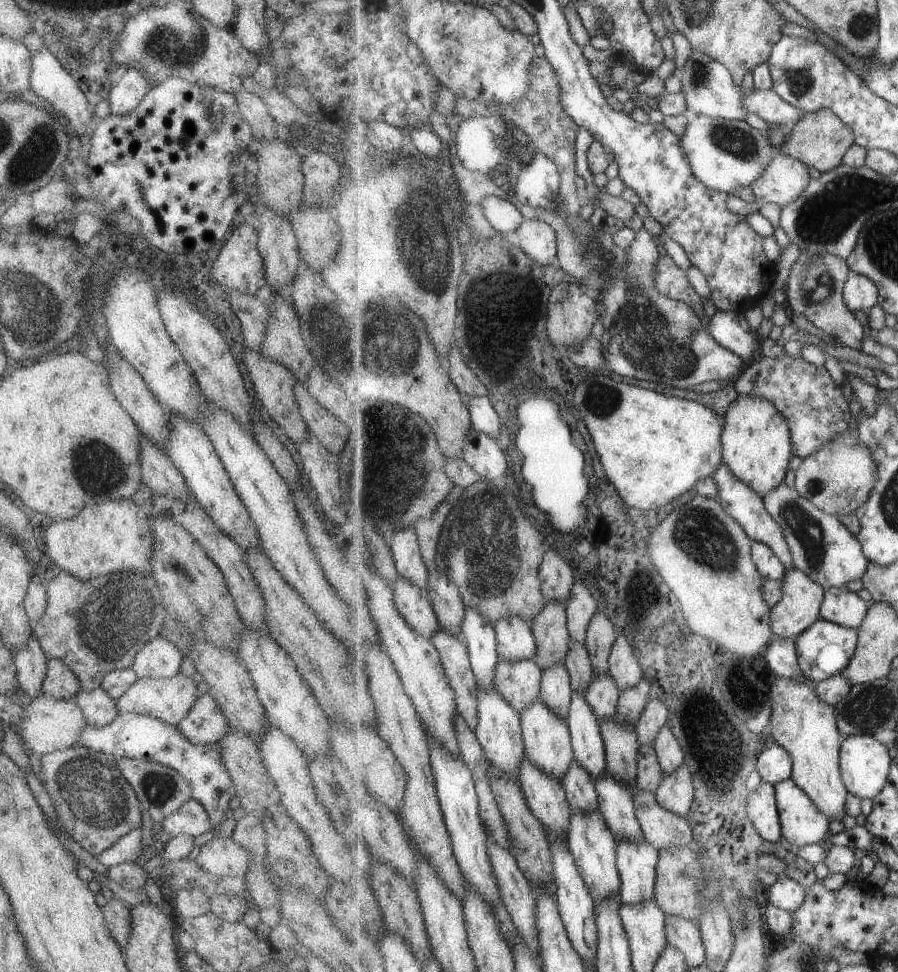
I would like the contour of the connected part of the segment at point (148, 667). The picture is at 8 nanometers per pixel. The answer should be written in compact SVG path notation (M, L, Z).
M157 636L137 651L131 669L137 678L171 678L179 673L183 659L171 642Z

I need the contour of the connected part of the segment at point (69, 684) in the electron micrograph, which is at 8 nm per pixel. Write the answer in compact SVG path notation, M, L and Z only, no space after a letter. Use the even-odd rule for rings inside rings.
M48 660L41 682L41 695L55 700L67 700L79 691L79 682L62 660Z

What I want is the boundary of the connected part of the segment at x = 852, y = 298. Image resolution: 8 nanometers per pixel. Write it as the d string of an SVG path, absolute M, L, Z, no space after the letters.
M851 271L843 290L843 296L851 310L862 310L868 313L880 302L880 287L867 275Z

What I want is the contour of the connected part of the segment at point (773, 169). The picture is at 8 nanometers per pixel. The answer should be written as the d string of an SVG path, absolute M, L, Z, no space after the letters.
M777 154L767 166L765 174L750 188L757 204L774 202L783 207L797 200L801 192L807 190L811 180L813 177L804 162L792 156Z

